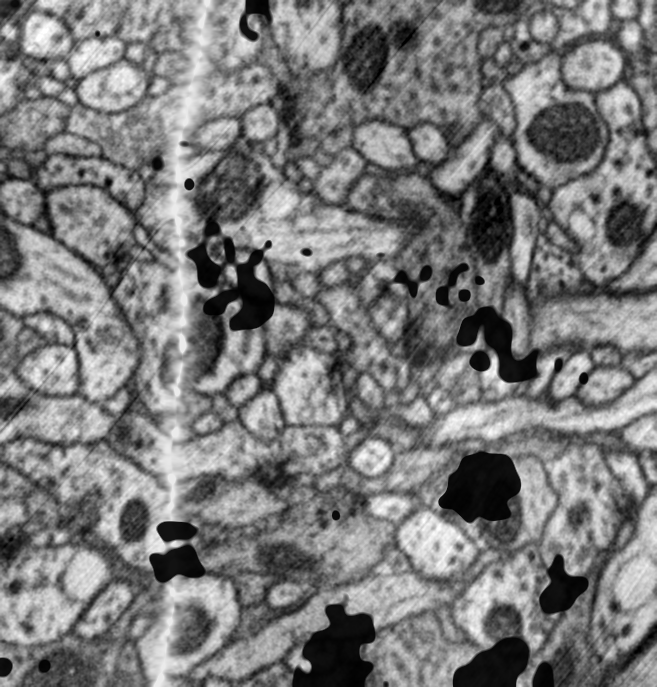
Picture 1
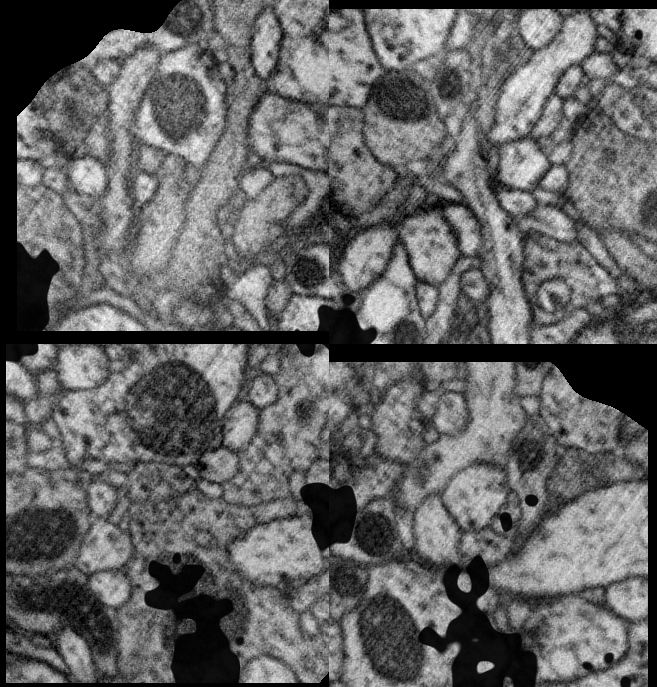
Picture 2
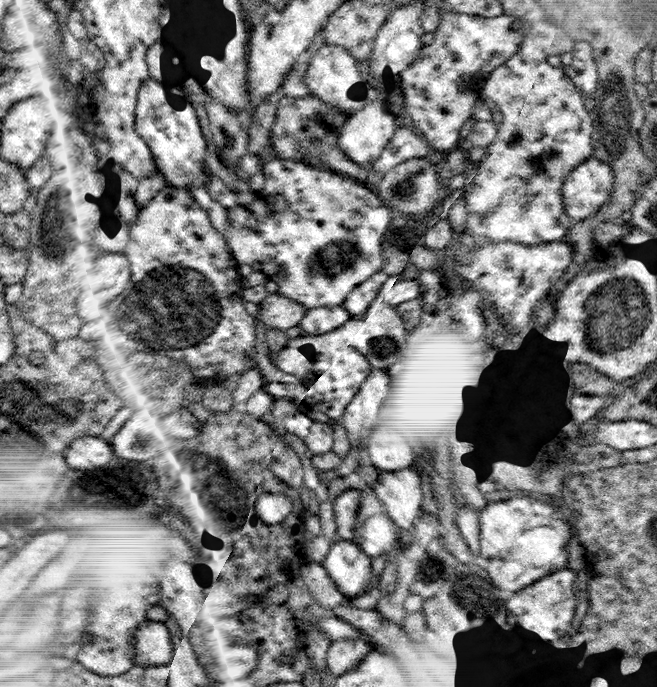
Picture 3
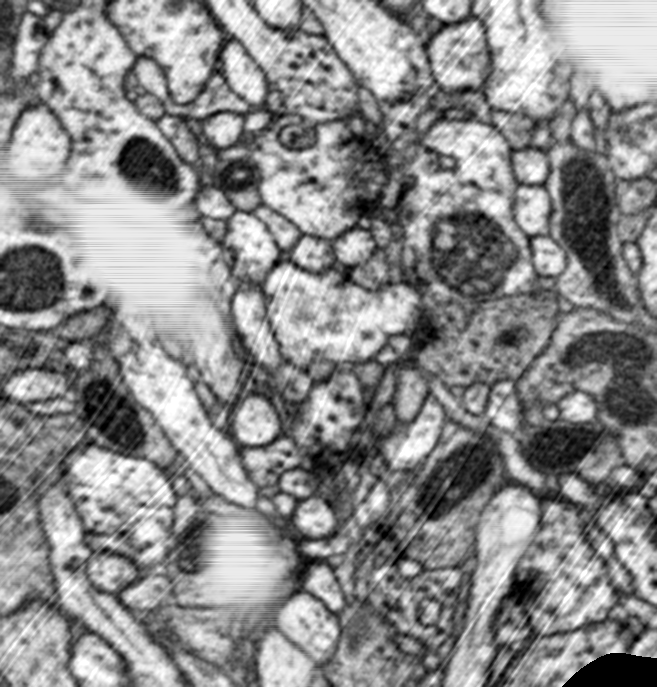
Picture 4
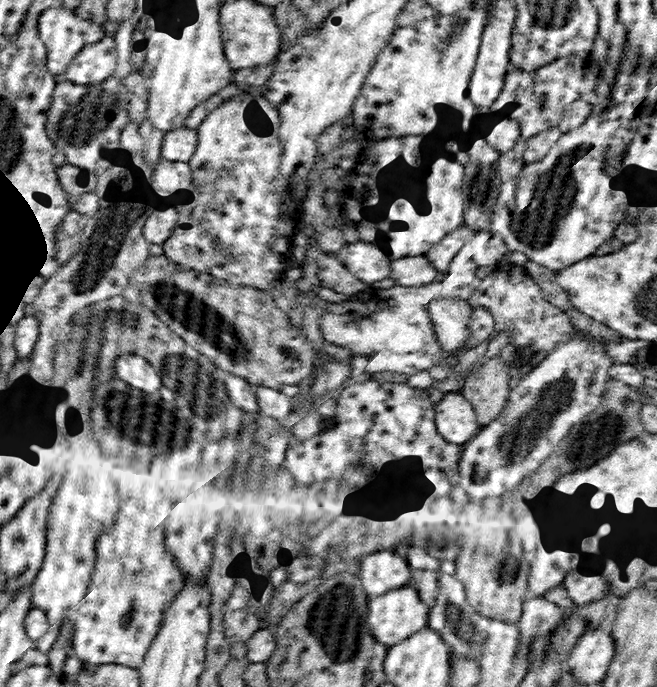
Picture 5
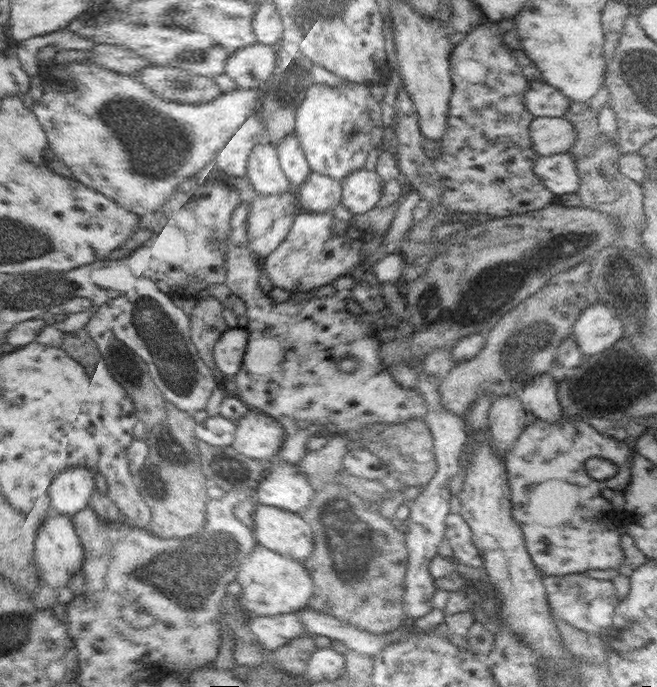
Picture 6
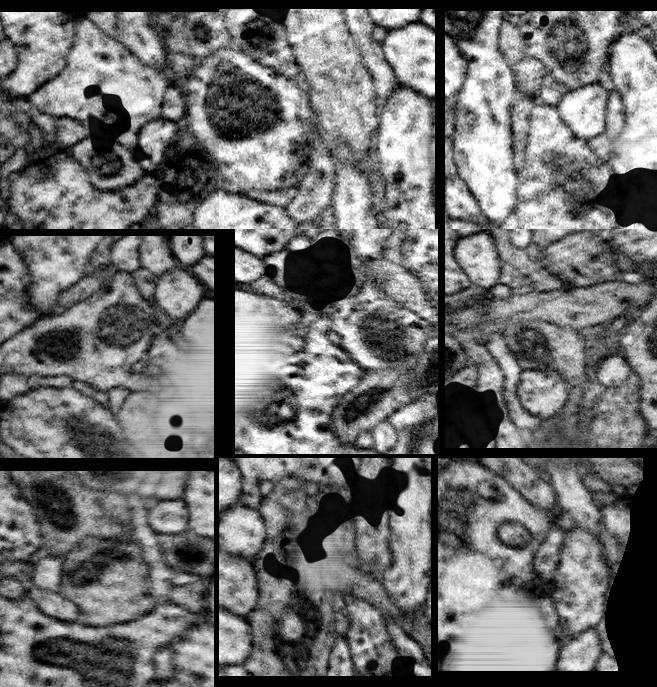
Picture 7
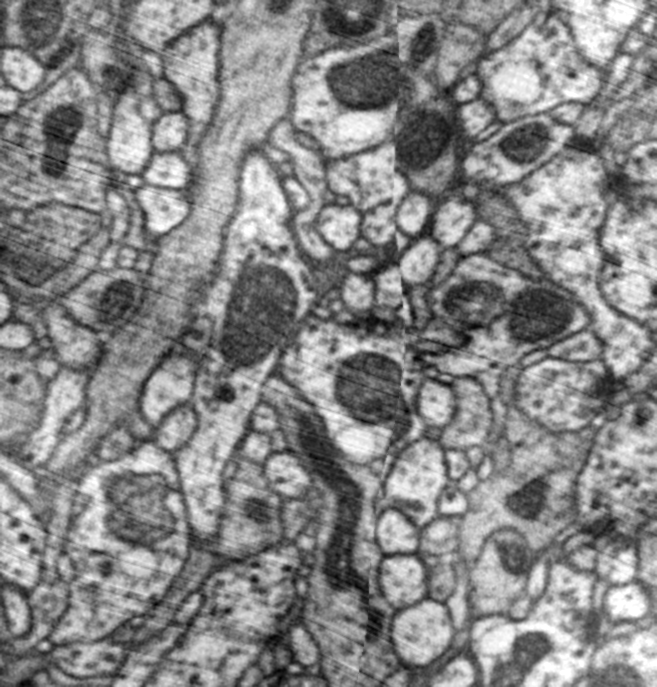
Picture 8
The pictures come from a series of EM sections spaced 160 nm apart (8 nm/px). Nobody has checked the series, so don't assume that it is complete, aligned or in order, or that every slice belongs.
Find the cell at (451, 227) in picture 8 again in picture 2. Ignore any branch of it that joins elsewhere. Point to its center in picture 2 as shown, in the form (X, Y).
(320, 271)

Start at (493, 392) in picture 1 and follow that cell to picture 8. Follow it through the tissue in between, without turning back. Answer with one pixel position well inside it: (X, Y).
(413, 487)

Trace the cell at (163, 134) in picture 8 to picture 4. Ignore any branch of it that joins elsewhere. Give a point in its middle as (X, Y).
(531, 166)

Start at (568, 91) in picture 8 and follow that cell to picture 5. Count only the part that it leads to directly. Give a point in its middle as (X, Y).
(565, 79)

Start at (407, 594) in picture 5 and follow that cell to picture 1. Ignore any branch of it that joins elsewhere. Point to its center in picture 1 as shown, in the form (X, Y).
(603, 384)

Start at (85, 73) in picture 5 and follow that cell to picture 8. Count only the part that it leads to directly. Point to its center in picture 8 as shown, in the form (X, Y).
(21, 70)

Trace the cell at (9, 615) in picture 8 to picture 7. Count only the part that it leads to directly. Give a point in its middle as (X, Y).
(580, 656)

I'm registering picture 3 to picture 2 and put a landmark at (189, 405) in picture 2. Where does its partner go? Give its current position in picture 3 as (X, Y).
(159, 297)

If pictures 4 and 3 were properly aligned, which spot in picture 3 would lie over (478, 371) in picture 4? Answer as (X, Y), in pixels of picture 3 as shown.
(188, 409)

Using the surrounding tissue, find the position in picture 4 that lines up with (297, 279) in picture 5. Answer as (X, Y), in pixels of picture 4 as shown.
(403, 270)

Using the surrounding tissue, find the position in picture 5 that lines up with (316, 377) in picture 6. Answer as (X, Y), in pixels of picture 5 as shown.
(368, 441)

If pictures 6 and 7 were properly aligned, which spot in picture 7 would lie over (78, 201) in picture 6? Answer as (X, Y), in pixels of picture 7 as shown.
(11, 274)

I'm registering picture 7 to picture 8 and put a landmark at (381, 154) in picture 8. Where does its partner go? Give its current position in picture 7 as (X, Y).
(225, 199)

